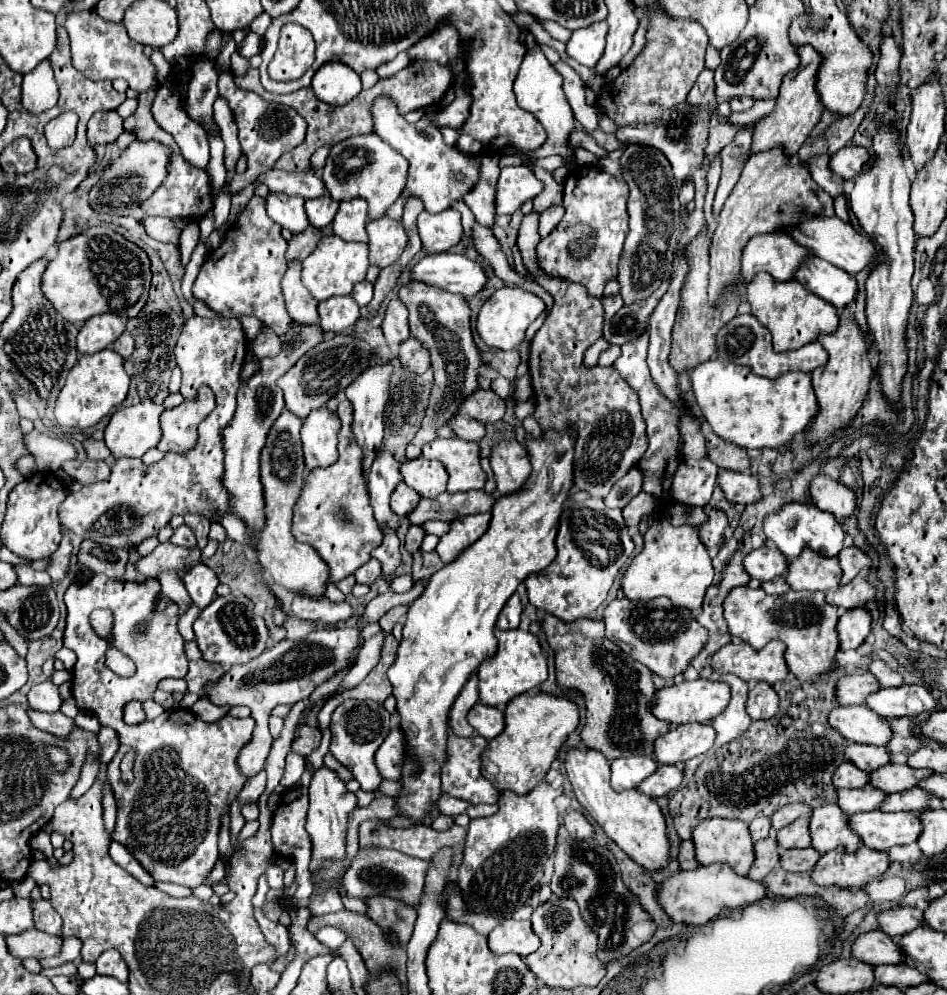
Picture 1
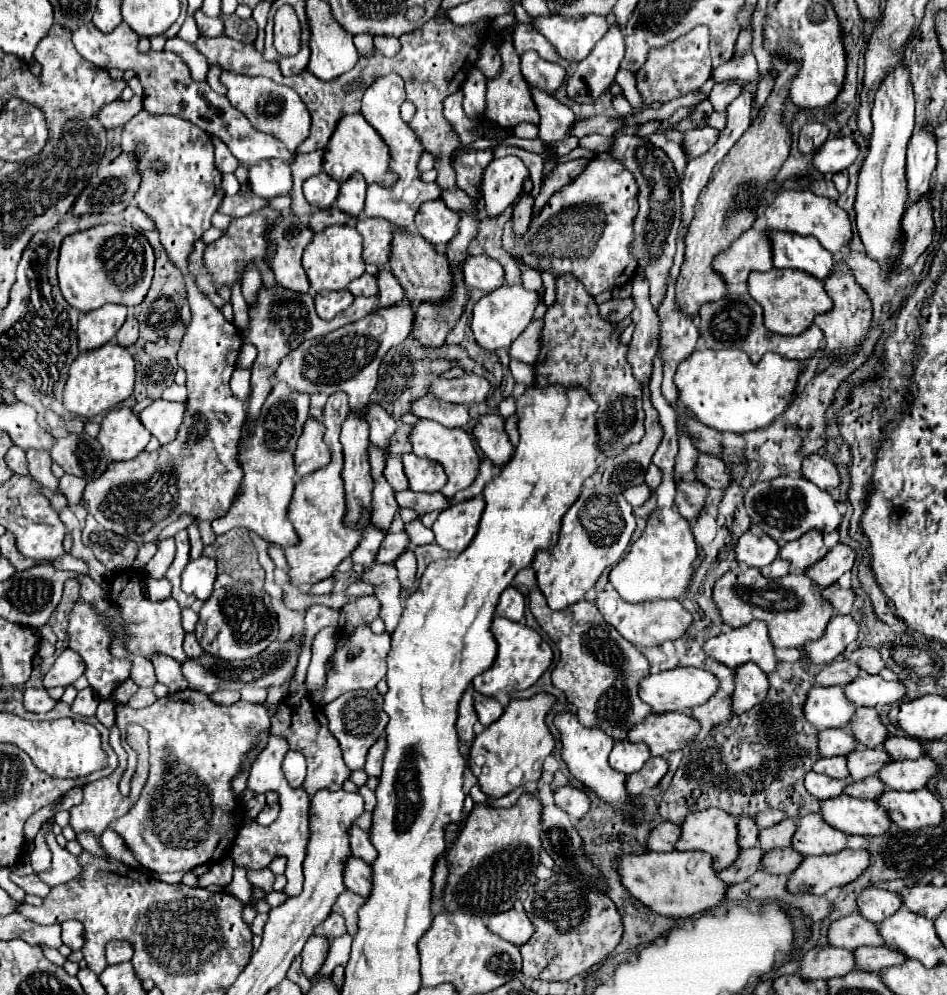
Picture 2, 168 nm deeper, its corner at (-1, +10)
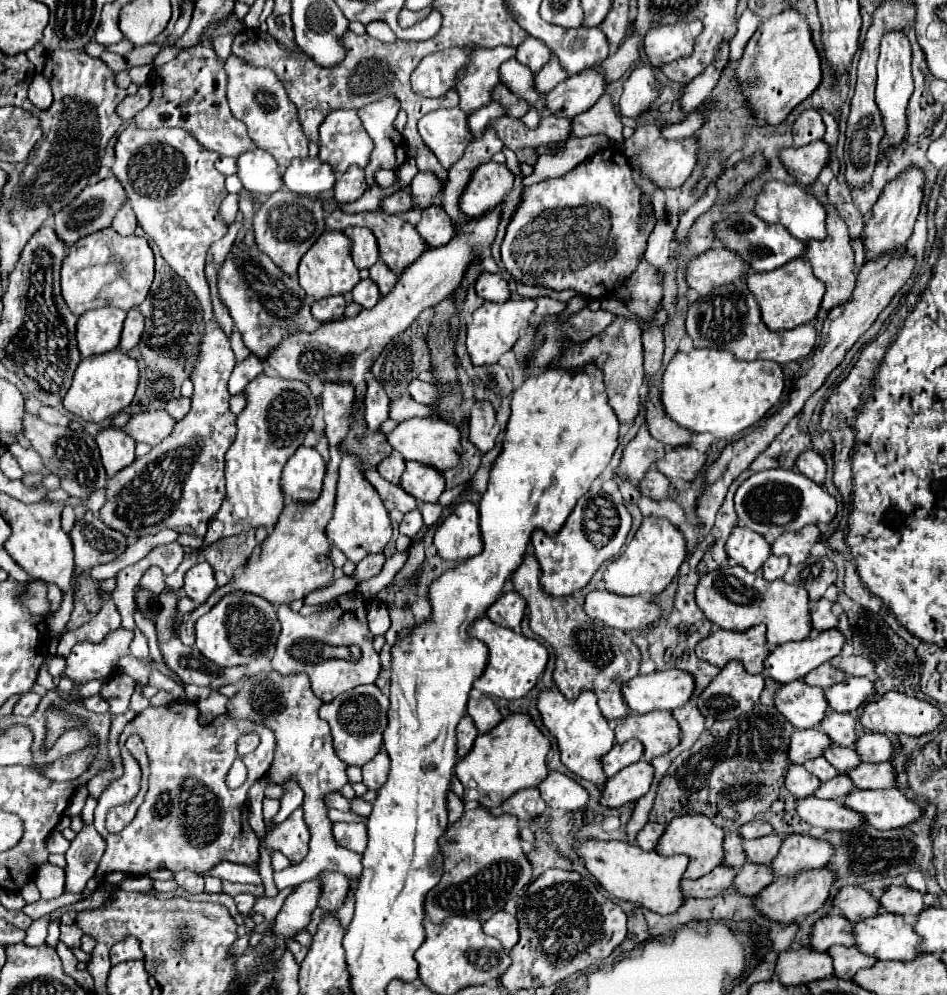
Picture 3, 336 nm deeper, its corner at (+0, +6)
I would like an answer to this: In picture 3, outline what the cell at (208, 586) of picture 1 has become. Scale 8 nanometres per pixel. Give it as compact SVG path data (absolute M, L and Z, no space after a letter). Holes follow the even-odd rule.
M200 561L186 571L184 591L196 605L202 605L214 593L214 589L216 589L216 579L210 563Z

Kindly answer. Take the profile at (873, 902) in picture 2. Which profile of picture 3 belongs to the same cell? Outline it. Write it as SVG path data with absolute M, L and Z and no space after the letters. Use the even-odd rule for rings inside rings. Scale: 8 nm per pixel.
M844 887L836 895L834 905L852 923L858 923L868 917L876 917L882 911L882 907L878 905L878 899L874 899L874 895L862 887Z

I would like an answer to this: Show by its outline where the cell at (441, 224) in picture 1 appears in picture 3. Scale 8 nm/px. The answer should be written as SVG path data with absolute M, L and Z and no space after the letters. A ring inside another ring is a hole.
M430 205L422 211L416 231L430 247L446 245L446 241L450 241L450 237L454 237L454 225L450 223L450 217L446 215L446 211L442 207L436 207L436 205Z

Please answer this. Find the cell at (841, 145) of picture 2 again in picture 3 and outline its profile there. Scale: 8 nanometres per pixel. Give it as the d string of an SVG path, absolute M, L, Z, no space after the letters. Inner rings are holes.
M814 141L812 145L806 145L806 147L800 147L800 149L796 149L796 147L782 149L780 159L782 159L784 167L788 169L788 173L794 175L800 185L810 185L818 179L820 171L830 163L830 145L826 141Z

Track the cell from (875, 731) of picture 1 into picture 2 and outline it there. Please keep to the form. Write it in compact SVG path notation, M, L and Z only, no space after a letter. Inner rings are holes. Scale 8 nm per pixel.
M813 687L803 705L805 719L819 731L829 727L845 727L851 721L855 707L843 697L843 687Z

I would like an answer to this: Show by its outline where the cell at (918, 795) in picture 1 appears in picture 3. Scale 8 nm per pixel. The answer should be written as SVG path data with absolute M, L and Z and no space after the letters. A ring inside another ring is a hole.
M836 775L834 779L820 785L820 789L816 791L816 797L844 801L846 795L850 795L850 791L854 791L854 783L846 775Z

